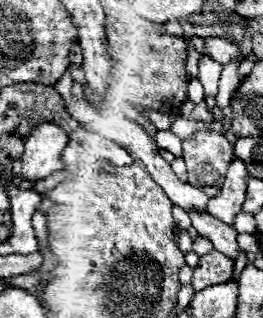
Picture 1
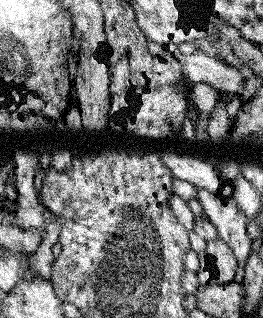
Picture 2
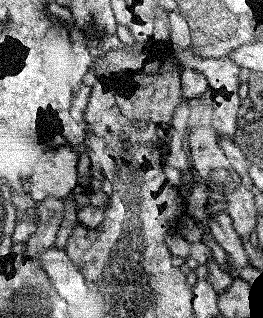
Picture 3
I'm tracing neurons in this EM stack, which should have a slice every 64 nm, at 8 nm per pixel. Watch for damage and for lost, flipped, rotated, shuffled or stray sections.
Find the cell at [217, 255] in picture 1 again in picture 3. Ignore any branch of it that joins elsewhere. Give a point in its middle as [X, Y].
[220, 280]

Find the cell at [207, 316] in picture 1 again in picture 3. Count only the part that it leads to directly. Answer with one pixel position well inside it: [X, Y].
[239, 302]

